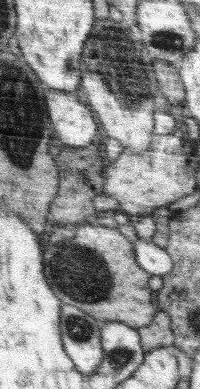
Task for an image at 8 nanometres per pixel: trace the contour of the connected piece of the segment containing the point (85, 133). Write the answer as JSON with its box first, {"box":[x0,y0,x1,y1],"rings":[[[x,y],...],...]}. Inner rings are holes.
{"box":[47,89,97,147],"rings":[[[49,89],[47,95],[51,95],[47,99],[47,103],[51,103],[48,111],[59,143],[71,147],[90,145],[97,133],[93,110],[65,91]]]}

